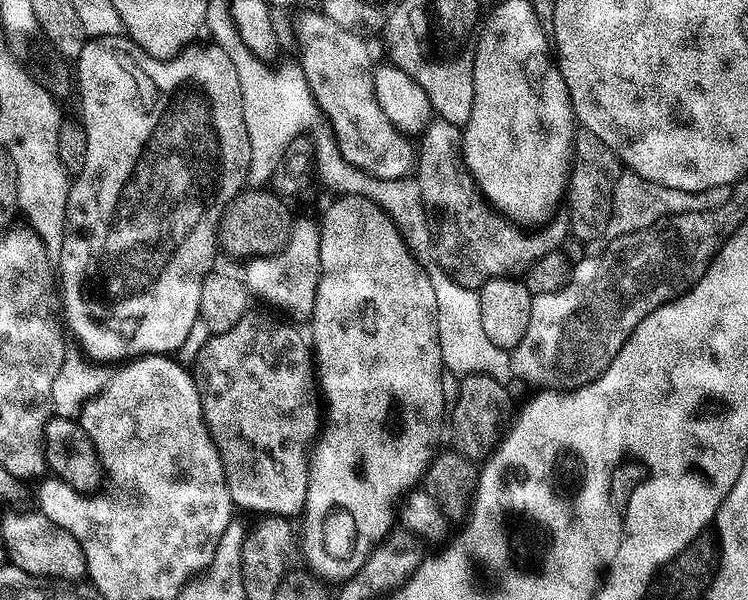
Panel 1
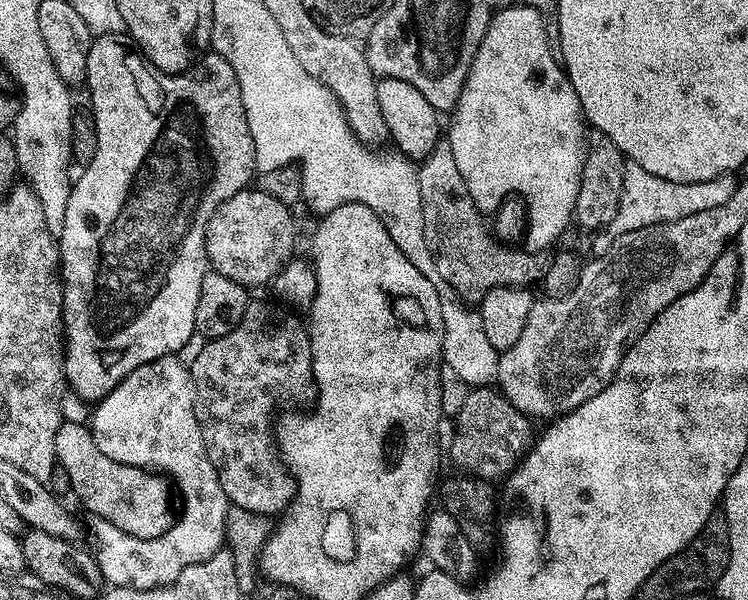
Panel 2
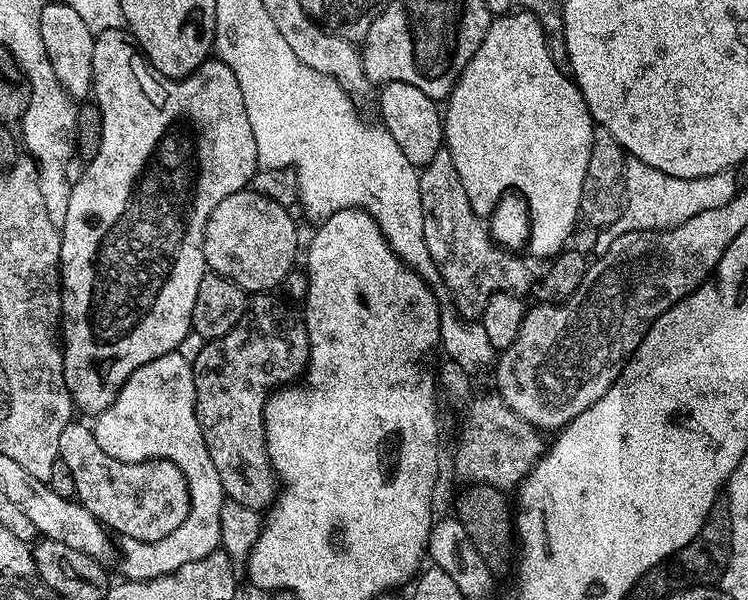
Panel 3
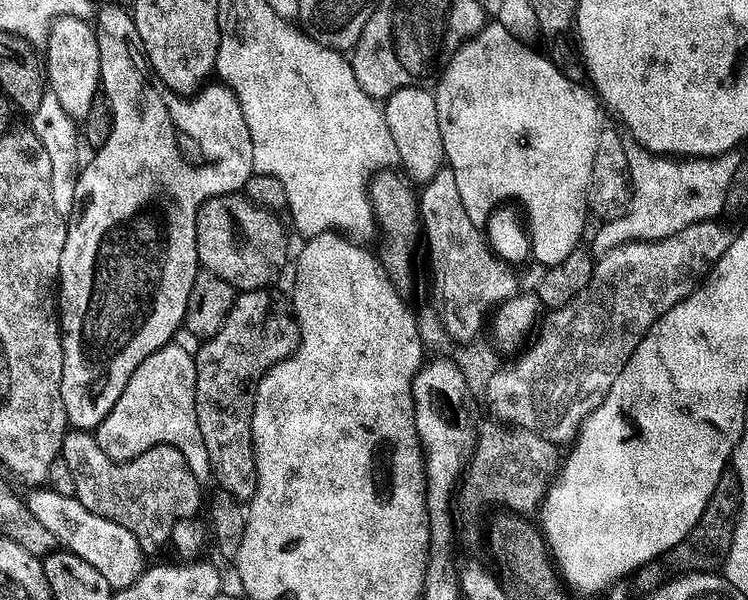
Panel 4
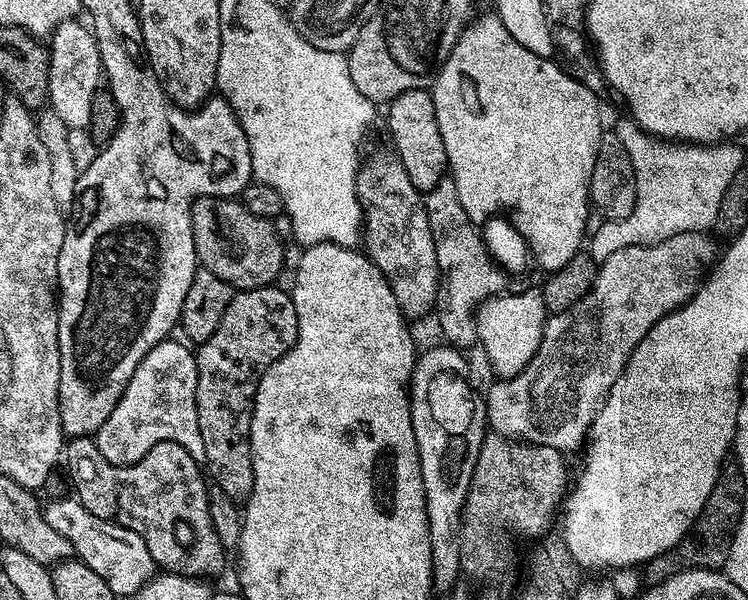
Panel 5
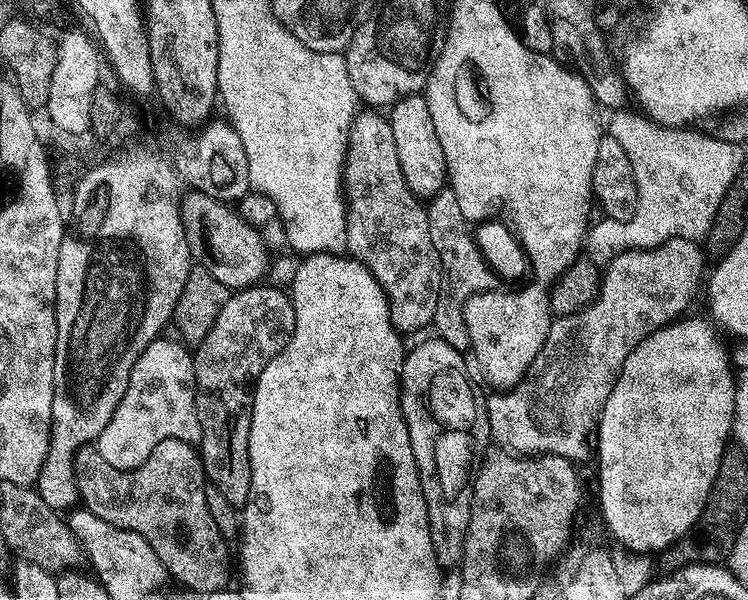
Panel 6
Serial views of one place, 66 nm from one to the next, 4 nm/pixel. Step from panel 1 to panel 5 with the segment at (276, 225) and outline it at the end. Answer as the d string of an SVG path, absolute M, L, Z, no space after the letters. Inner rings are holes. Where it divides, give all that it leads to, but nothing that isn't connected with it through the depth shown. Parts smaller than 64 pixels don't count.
M205 194L192 201L192 233L199 267L210 270L210 274L218 274L218 278L222 278L222 282L229 284L233 290L266 288L275 281L272 279L284 264L284 248L280 245L279 234L272 227L273 221L250 214L250 210L246 210L236 198Z

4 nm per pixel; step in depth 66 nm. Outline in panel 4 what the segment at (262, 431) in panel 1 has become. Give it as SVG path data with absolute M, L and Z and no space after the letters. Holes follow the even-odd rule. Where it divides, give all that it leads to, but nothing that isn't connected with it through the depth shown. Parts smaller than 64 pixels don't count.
M256 288L252 292L240 292L236 298L236 304L230 310L230 314L226 318L226 322L222 326L222 330L218 330L218 334L214 334L208 340L201 343L200 349L194 357L196 361L196 413L198 414L198 430L202 430L202 442L206 442L206 454L210 454L210 466L212 467L212 480L217 484L219 491L229 492L233 498L241 502L247 502L252 499L252 495L256 493L256 455L254 454L254 446L252 445L252 415L254 414L254 406L256 405L255 386L263 378L269 368L274 367L278 362L282 362L287 356L295 352L296 347L300 344L300 327L296 321L296 317L290 307L289 301L284 300L280 296L275 296L272 290Z

